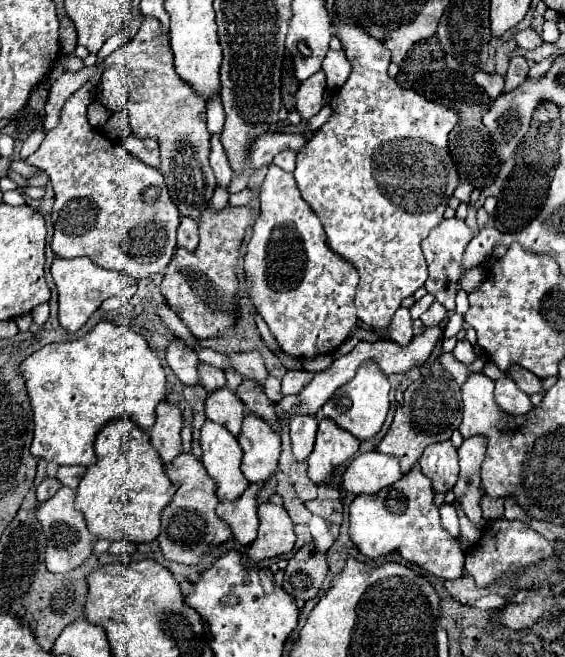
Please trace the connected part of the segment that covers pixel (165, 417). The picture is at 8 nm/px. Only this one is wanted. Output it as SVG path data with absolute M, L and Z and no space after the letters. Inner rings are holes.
M159 404L157 406L157 420L155 426L151 428L151 444L157 448L161 454L161 460L165 464L171 464L181 452L181 428L183 428L183 418L181 410L175 404Z

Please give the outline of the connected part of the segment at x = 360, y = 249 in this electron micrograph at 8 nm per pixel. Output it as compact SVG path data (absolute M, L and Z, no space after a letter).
M337 14L335 34L353 64L349 80L331 94L331 118L305 142L297 156L295 180L305 202L321 218L329 246L359 268L359 288L355 296L357 316L371 328L389 326L401 300L411 296L427 280L427 264L421 252L423 238L443 220L449 198L457 188L457 168L449 154L449 132L457 126L459 116L437 102L427 100L413 88L401 88L387 74L391 56L387 48L373 40L363 28L349 24Z

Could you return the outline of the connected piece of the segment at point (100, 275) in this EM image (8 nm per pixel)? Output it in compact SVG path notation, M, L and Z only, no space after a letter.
M55 258L51 266L51 274L59 290L59 324L67 332L77 332L89 320L89 316L101 306L103 300L117 296L123 288L135 284L133 278L125 278L113 270L97 268L97 264L85 258L71 258L71 260Z

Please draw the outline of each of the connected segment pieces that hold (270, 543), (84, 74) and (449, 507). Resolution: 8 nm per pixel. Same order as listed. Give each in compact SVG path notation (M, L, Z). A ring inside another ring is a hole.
M259 504L259 536L249 546L247 560L259 562L263 558L273 558L291 552L295 546L293 522L283 506Z
M97 66L81 68L79 72L63 72L57 80L51 82L49 100L47 100L47 106L45 106L45 122L43 122L45 130L51 130L53 126L57 126L57 120L59 120L59 114L61 114L65 100L73 92L77 92L93 76L95 70L97 70Z
M443 504L439 508L441 512L441 520L443 520L443 528L451 535L452 533L459 533L459 520L457 511L452 504Z

